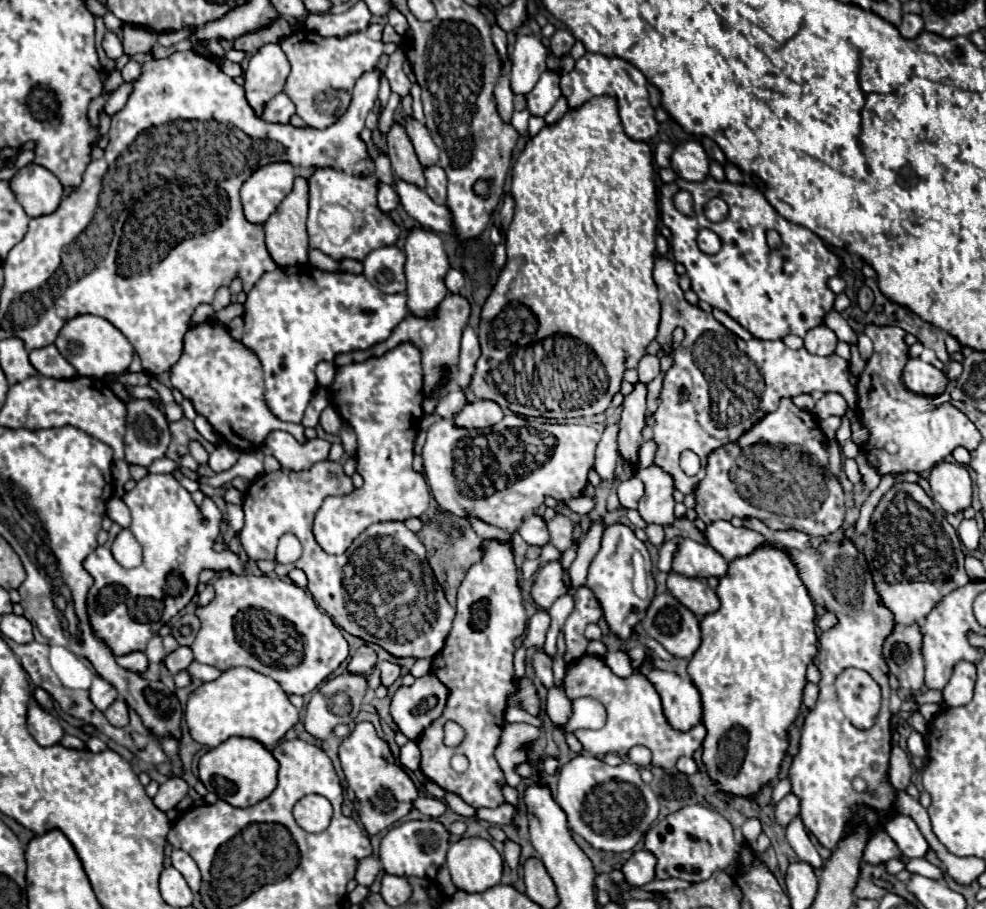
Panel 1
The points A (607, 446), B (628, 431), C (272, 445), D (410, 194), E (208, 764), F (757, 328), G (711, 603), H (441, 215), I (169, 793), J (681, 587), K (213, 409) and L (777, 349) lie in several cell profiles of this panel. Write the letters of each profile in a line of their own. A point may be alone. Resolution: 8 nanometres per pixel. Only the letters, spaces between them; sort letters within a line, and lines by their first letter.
A
B
C
D H
E
F
G J
I
K
L

